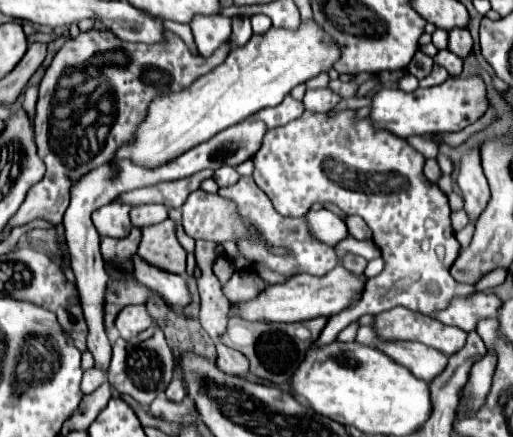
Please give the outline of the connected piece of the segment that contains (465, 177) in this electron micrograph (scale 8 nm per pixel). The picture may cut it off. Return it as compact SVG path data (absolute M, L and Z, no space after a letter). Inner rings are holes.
M470 151L462 157L458 165L456 183L464 197L464 209L468 213L470 223L476 223L480 213L486 209L486 201L490 201L490 189L480 165L478 151Z

